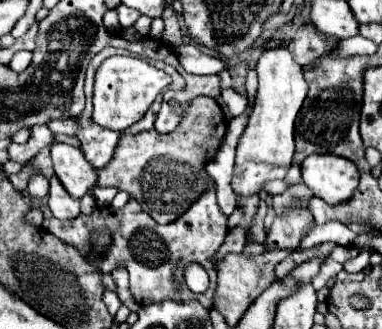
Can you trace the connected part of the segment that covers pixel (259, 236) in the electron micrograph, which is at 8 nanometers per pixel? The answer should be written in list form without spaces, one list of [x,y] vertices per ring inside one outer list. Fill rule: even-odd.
[[[261,200],[259,204],[259,210],[251,222],[251,228],[249,228],[249,238],[253,238],[255,242],[265,242],[265,228],[263,228],[263,218],[267,214],[267,204]]]

